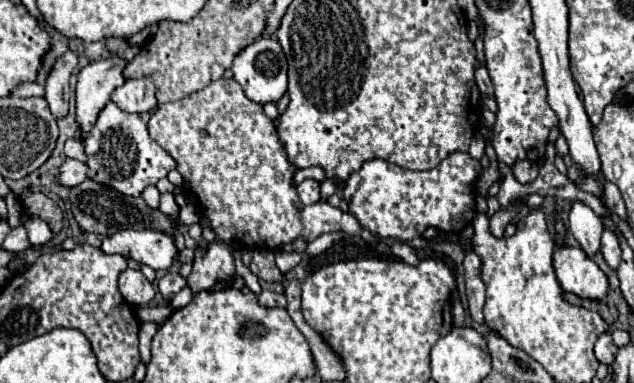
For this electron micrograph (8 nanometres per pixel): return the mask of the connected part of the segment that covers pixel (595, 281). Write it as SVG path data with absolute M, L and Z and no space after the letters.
M557 246L553 252L553 268L565 292L591 300L605 298L609 286L607 276L581 248Z

